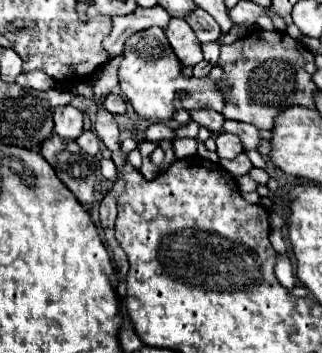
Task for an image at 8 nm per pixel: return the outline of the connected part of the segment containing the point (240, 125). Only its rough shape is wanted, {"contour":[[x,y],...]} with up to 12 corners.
{"contour":[[226,120],[218,134],[236,134],[242,146],[254,150],[258,130],[244,122]]}

